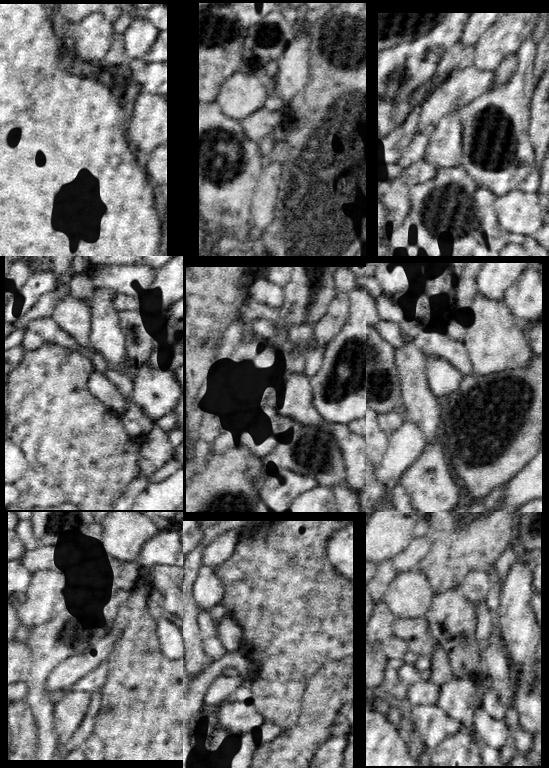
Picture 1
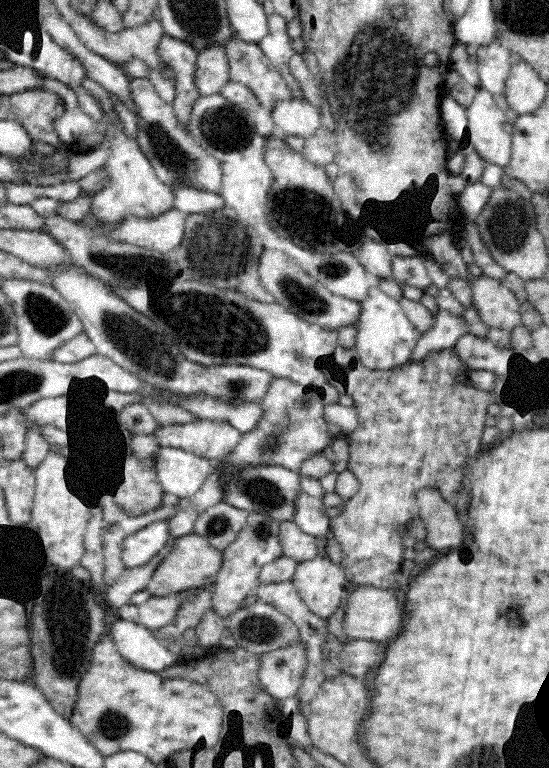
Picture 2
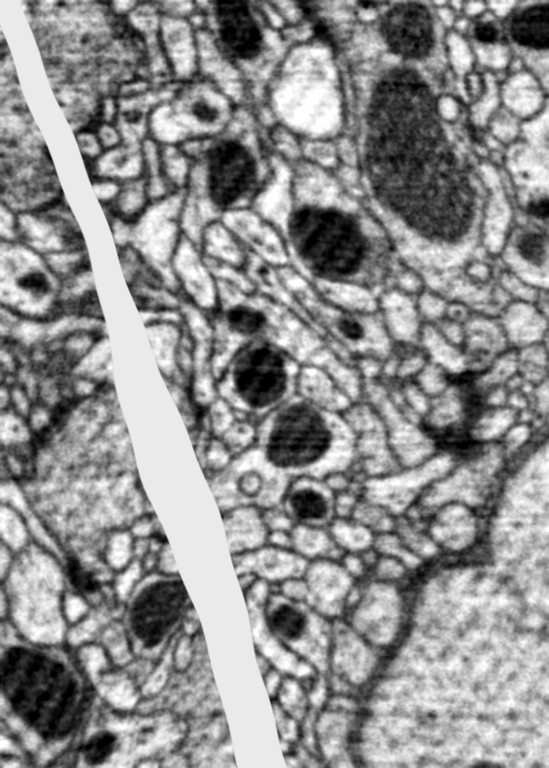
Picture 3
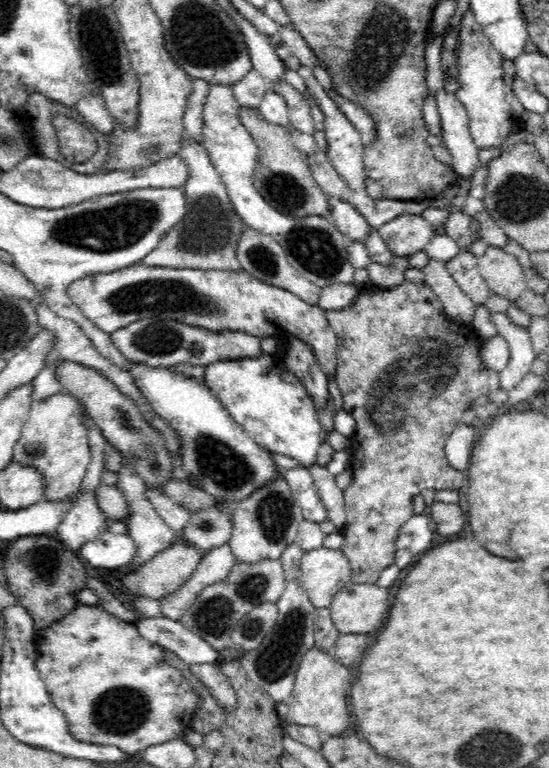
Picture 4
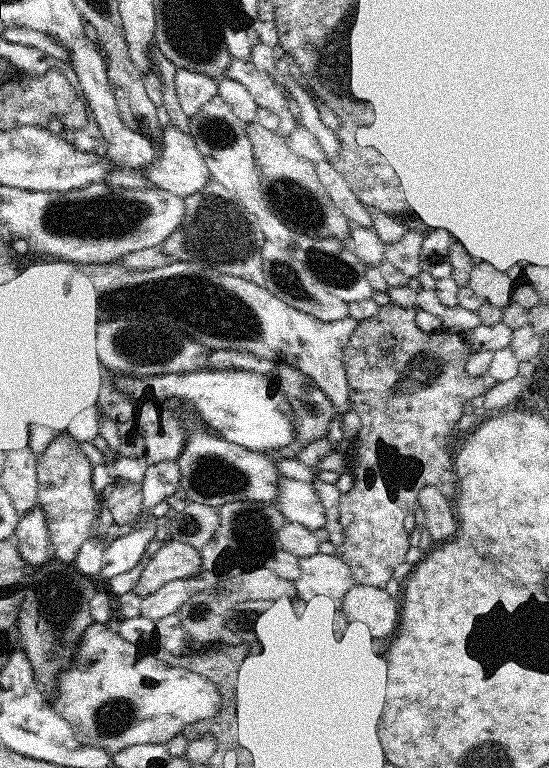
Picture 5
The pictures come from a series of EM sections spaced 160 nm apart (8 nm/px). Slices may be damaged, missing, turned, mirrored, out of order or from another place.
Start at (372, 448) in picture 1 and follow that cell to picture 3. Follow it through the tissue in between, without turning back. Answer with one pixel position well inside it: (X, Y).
(156, 681)

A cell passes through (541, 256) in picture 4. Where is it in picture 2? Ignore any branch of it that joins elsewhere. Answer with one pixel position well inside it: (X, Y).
(543, 293)

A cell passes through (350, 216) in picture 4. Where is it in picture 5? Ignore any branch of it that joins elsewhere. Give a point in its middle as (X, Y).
(367, 244)

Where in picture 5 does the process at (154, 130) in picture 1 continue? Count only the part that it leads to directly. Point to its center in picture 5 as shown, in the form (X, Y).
(372, 613)

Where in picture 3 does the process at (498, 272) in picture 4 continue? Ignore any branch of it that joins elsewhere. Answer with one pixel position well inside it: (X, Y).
(526, 325)

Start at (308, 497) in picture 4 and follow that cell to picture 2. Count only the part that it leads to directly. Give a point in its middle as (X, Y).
(309, 515)

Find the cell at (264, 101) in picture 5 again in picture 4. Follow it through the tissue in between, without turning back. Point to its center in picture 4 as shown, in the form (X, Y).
(300, 113)

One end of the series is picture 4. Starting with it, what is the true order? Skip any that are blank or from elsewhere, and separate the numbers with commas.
4, 5, 2, 3, 1

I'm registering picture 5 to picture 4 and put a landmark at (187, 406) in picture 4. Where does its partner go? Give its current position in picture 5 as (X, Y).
(173, 411)

